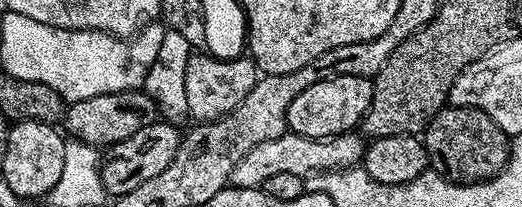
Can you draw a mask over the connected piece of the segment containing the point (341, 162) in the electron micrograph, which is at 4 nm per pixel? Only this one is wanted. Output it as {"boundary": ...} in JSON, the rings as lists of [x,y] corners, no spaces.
{"boundary":[[[355,130],[343,132],[330,140],[310,140],[304,136],[284,134],[269,142],[261,142],[261,146],[253,146],[253,150],[233,168],[230,183],[234,188],[259,188],[269,174],[297,174],[310,178],[324,172],[341,172],[344,168],[356,167],[362,161],[364,151],[364,137]]]}

